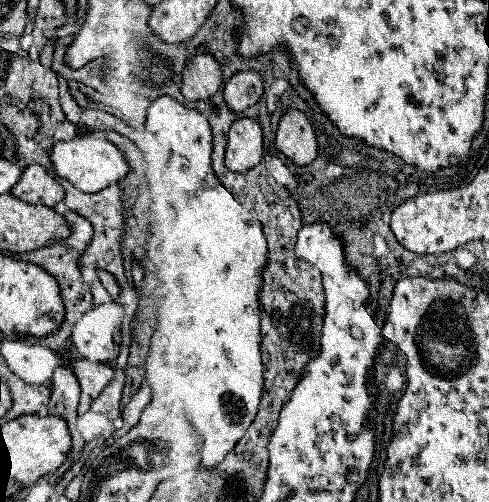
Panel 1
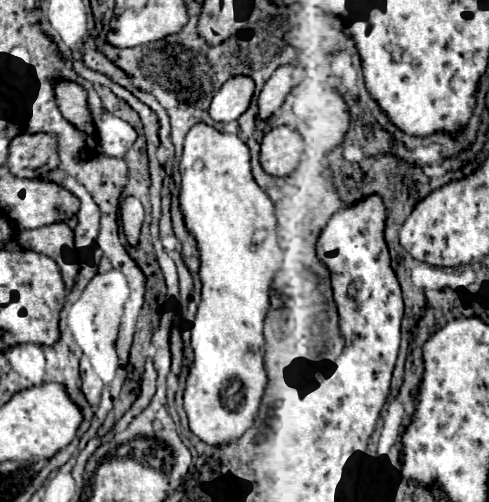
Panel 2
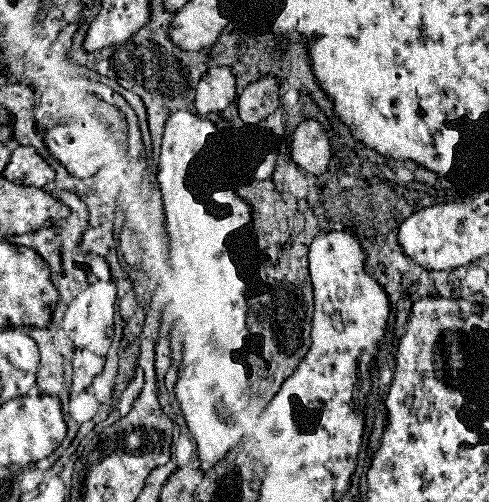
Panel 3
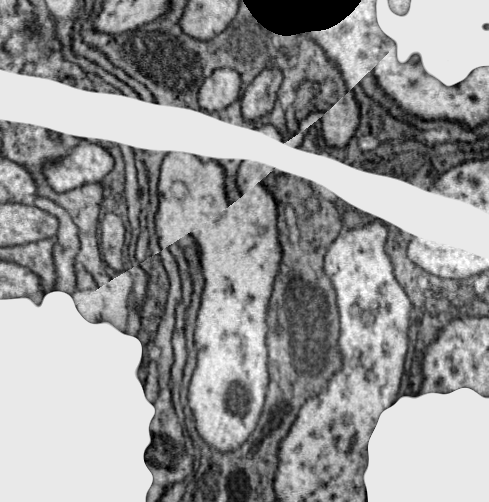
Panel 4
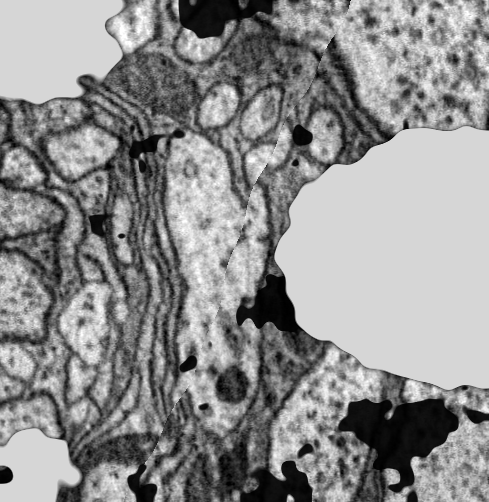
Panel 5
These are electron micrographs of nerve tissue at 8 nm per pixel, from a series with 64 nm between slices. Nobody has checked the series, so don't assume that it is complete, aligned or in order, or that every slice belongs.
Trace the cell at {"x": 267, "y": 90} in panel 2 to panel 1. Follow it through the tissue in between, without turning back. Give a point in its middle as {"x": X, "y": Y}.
{"x": 246, "y": 87}

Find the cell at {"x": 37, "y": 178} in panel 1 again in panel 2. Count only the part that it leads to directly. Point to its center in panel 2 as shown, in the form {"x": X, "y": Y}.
{"x": 31, "y": 155}

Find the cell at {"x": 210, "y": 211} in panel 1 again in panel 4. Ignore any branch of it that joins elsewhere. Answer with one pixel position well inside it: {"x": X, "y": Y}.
{"x": 235, "y": 221}

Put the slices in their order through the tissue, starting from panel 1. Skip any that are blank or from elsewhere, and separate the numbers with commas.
1, 3, 5, 4, 2

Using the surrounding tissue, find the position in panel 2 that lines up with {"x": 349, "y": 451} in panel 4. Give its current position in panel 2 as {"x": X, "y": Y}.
{"x": 342, "y": 432}

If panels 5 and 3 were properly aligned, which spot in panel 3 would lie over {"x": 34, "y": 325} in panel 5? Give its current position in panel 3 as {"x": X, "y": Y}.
{"x": 43, "y": 320}

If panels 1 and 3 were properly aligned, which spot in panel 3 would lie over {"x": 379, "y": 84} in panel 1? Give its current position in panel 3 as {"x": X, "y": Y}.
{"x": 390, "y": 99}

